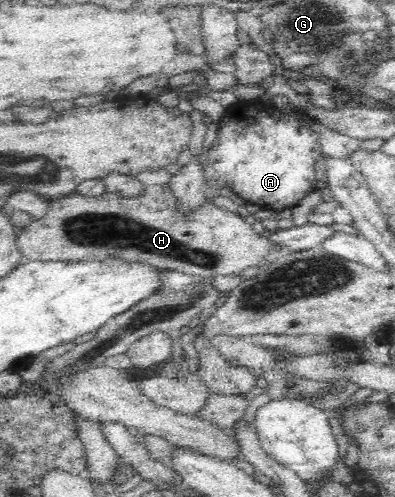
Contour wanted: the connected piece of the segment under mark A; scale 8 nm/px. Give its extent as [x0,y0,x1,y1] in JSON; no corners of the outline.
[207,99,322,211]

